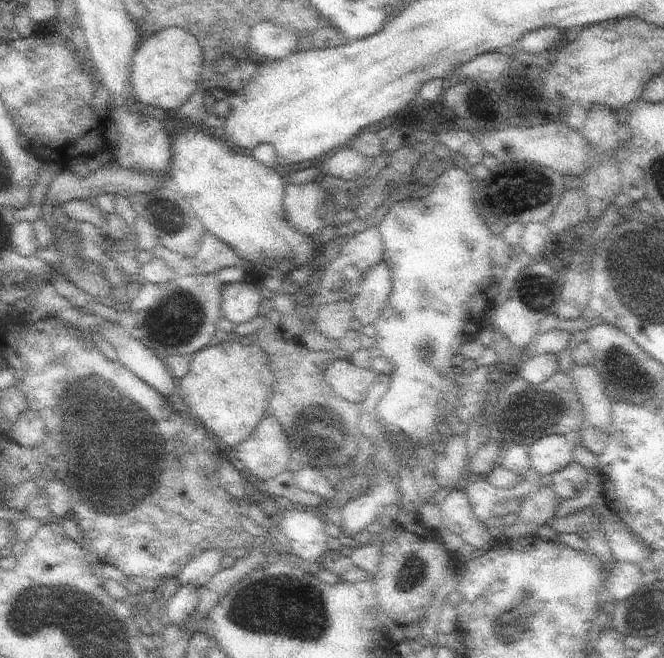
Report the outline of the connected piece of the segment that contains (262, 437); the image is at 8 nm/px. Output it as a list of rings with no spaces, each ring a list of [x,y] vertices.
[[[267,414],[253,430],[249,438],[239,442],[231,452],[231,458],[239,458],[247,476],[257,480],[271,480],[289,466],[289,438],[275,416]]]

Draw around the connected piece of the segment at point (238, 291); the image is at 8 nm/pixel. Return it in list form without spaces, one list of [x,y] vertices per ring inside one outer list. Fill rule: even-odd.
[[[231,282],[221,290],[221,312],[229,322],[243,326],[261,314],[261,300],[261,292],[249,282]]]

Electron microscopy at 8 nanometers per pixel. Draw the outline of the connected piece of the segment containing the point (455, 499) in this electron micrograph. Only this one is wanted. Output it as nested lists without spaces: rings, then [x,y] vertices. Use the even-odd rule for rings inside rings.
[[[451,490],[441,502],[439,502],[439,512],[441,512],[441,530],[451,530],[453,534],[461,536],[465,544],[475,546],[477,550],[491,550],[491,536],[487,528],[477,520],[477,516],[471,510],[467,494],[461,490]]]

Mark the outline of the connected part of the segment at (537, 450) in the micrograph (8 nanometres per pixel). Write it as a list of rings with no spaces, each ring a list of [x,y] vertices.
[[[555,434],[537,438],[529,446],[529,462],[539,476],[551,476],[553,472],[559,472],[569,462],[575,462],[569,438]]]

